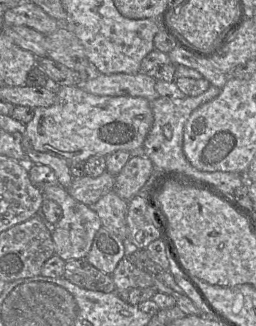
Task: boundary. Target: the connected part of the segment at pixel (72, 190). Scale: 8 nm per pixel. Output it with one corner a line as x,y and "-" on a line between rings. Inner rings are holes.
105,171
97,177
84,175
81,178
73,179
66,190
75,200
92,206
102,196
113,191
114,183
115,176

